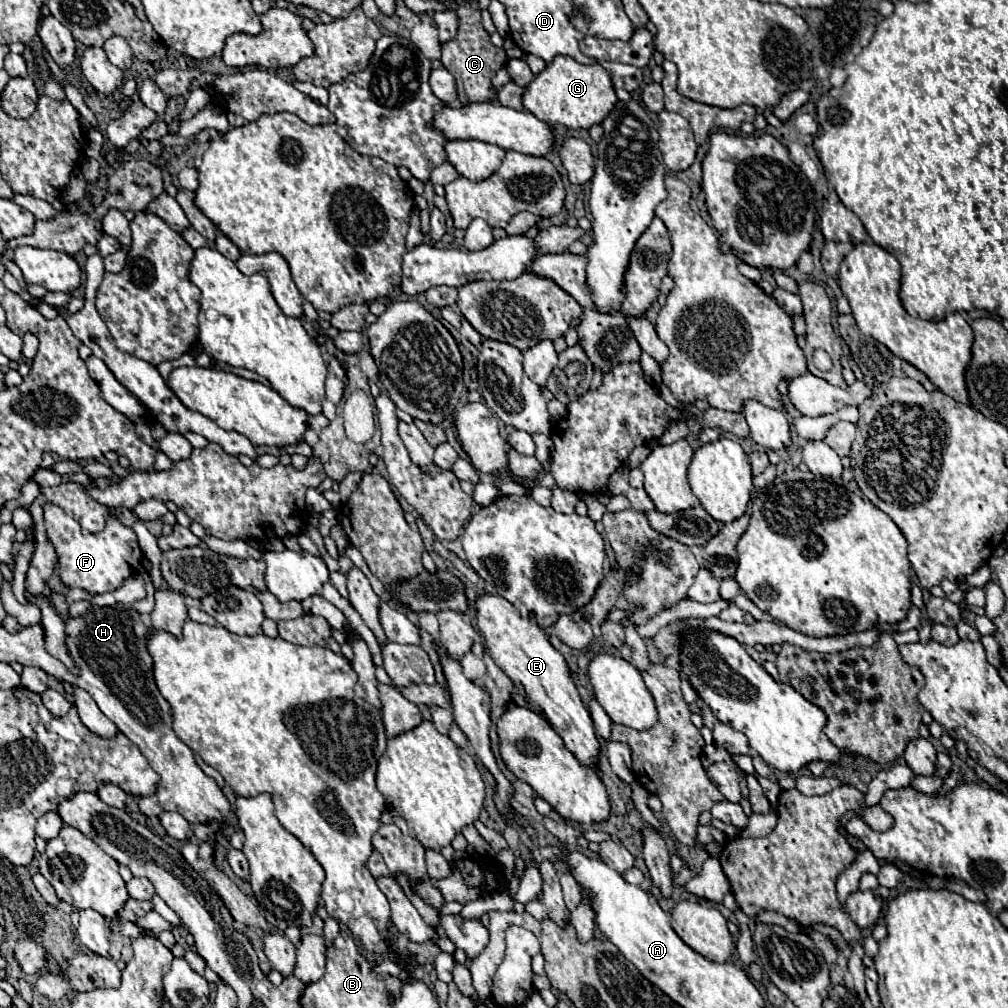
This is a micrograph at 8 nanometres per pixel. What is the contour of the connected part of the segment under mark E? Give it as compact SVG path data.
M500 595L478 597L476 611L478 611L478 627L486 637L488 651L494 663L514 683L520 681L524 685L528 701L542 709L544 717L550 721L554 731L562 737L568 751L572 751L584 767L596 765L602 751L602 739L596 733L594 721L580 699L580 693L570 677L570 669L562 653L552 647L546 633L536 623L522 619L516 607Z

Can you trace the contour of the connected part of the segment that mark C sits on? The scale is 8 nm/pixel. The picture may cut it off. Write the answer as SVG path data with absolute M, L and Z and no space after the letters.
M460 7L456 11L458 15L458 35L442 45L442 65L454 75L456 87L458 87L458 99L462 105L474 103L474 101L492 101L496 91L492 87L492 77L498 69L502 69L508 63L508 57L502 47L492 45L490 35L482 29L480 23L480 11L472 7Z

